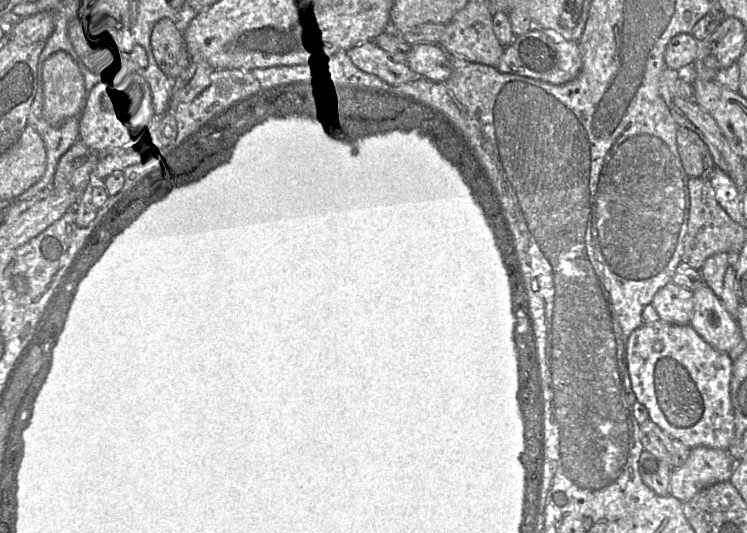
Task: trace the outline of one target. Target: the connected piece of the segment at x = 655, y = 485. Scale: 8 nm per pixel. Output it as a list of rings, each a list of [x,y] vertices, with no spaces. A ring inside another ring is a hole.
[[[643,450],[639,459],[639,472],[644,484],[655,494],[661,497],[670,495],[672,469],[667,463]]]

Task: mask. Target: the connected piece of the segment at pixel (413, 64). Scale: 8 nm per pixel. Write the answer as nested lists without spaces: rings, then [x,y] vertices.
[[[418,43],[412,45],[406,63],[422,77],[435,82],[447,80],[452,73],[450,56],[440,44]]]

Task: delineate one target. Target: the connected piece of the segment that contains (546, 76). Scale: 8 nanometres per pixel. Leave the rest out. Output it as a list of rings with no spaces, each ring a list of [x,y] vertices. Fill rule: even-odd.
[[[532,28],[526,34],[515,37],[513,43],[504,48],[497,65],[503,73],[513,73],[555,85],[574,79],[582,68],[582,57],[578,42],[562,40],[540,28]]]

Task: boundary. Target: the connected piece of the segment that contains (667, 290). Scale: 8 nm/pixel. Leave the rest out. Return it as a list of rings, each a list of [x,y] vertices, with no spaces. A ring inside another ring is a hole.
[[[669,282],[656,292],[651,303],[660,319],[672,324],[690,324],[694,312],[694,294],[690,289]]]

